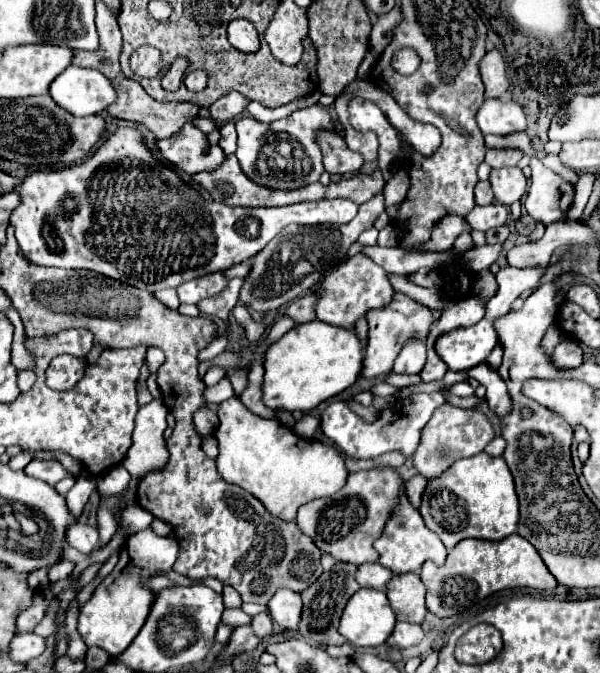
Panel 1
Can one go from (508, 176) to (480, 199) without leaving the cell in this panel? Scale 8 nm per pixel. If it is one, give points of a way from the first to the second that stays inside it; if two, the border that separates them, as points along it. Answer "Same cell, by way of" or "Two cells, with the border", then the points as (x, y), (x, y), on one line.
Two cells, with the border (488, 180), (490, 181), (491, 187), (493, 188), (495, 201)

